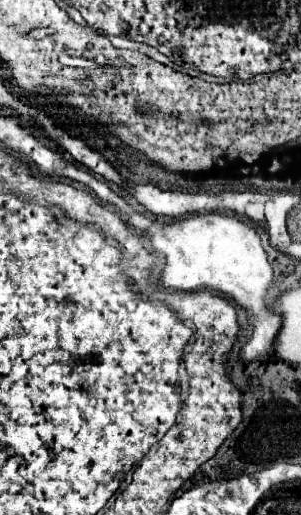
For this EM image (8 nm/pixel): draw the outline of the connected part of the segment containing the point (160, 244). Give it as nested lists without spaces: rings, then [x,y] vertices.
[[[223,212],[193,214],[181,222],[171,224],[159,224],[151,220],[147,228],[155,250],[165,254],[167,260],[159,286],[183,292],[199,290],[199,286],[203,286],[221,292],[227,298],[233,298],[249,312],[255,330],[251,340],[241,350],[241,362],[251,362],[261,354],[269,354],[277,330],[281,328],[281,318],[269,312],[265,306],[265,294],[273,280],[273,268],[267,260],[267,254],[261,246],[261,238],[255,228]]]

